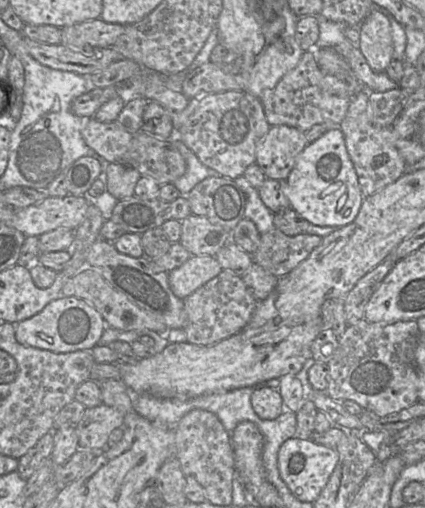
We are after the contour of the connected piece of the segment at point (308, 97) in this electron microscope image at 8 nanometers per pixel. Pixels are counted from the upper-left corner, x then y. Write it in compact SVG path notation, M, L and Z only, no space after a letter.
M313 51L304 52L297 66L285 74L275 87L266 90L259 99L264 110L266 120L270 126L286 125L296 128L303 132L309 130L312 126L322 123L331 123L331 129L339 128L339 125L345 118L349 108L351 98L343 98L335 95L329 95L320 88L320 81L324 73L315 61Z

